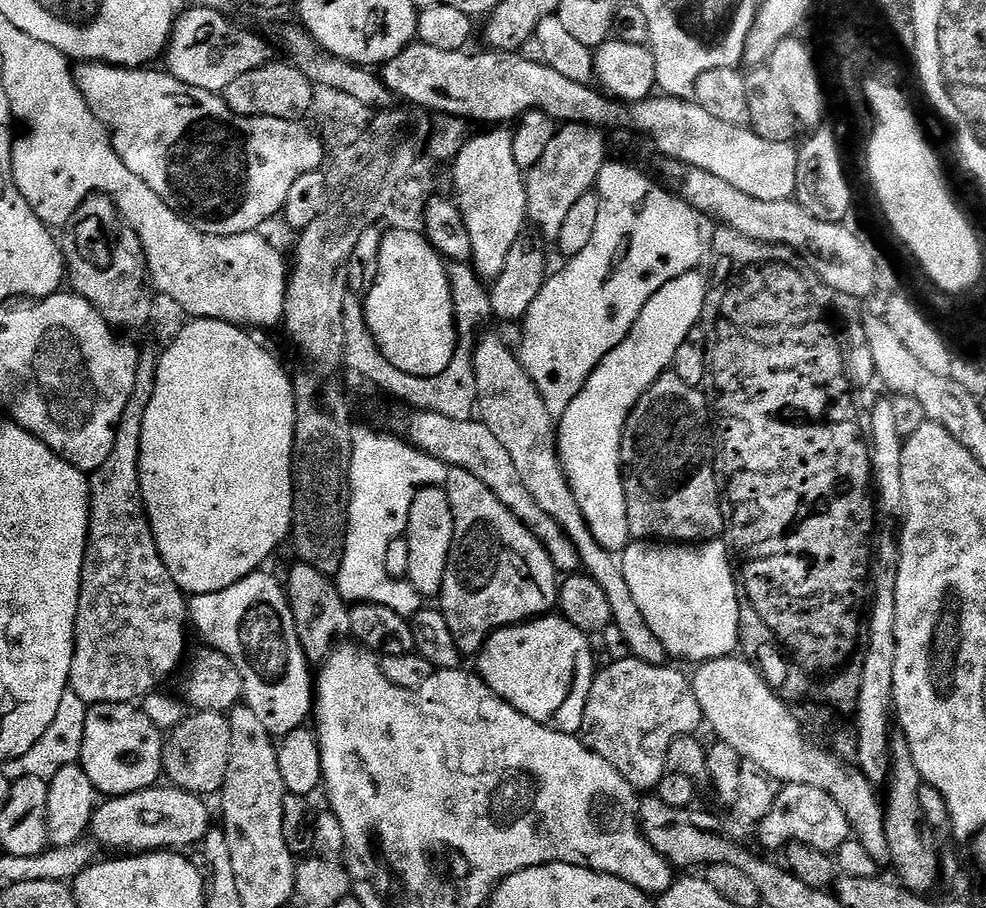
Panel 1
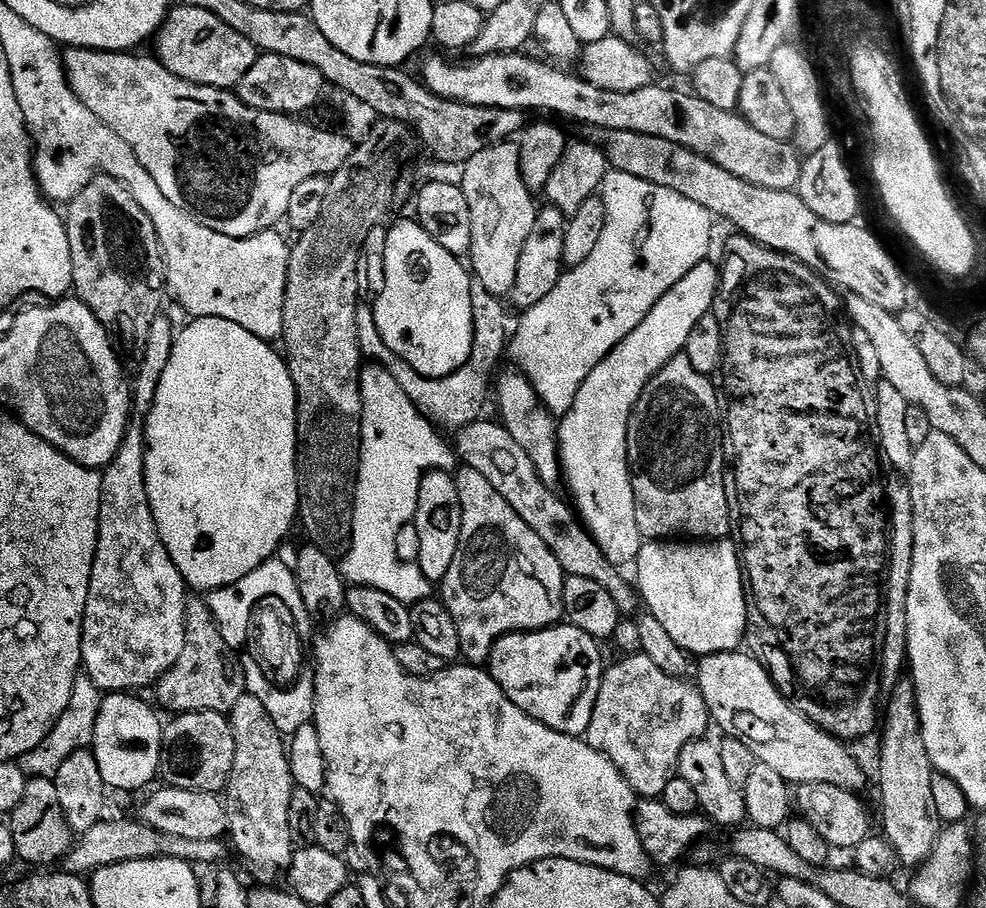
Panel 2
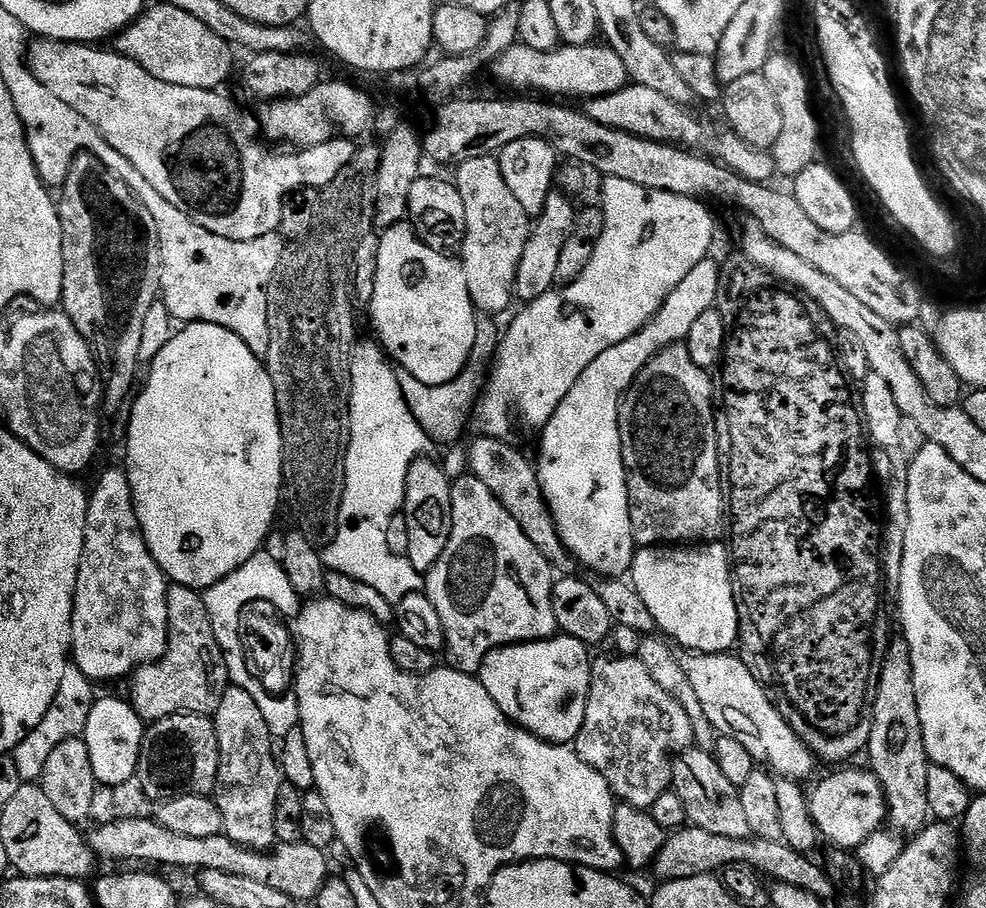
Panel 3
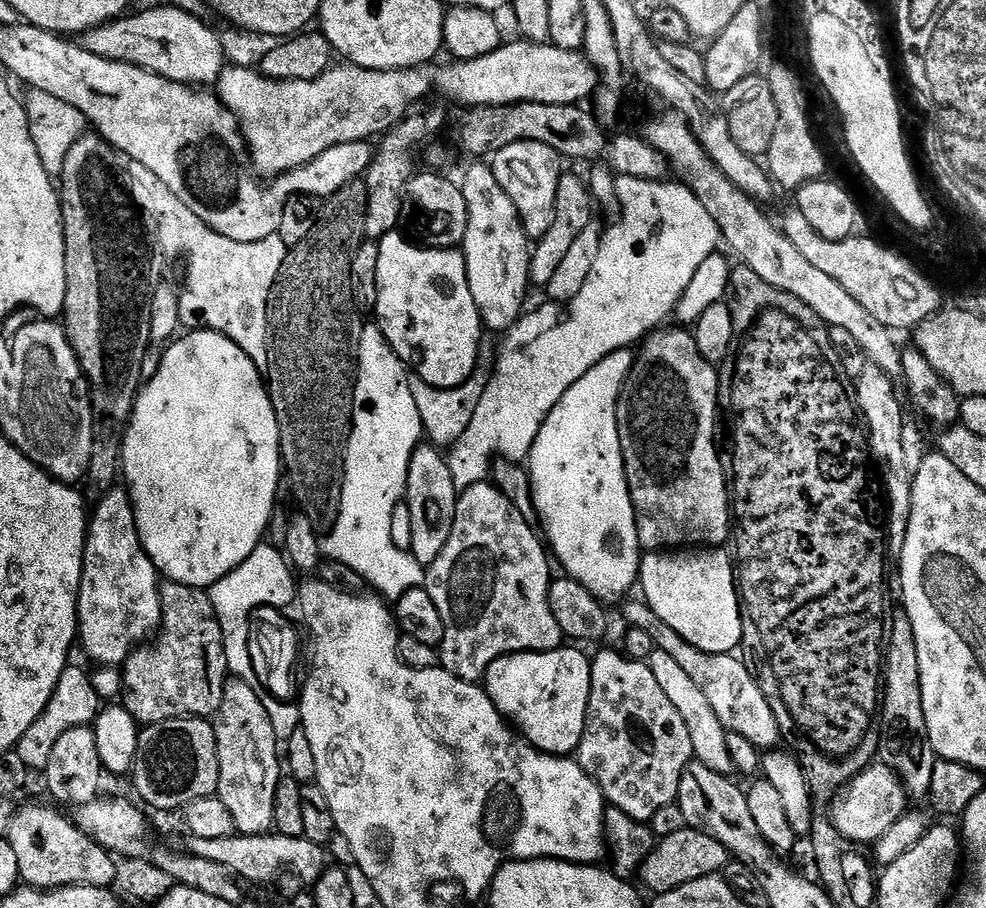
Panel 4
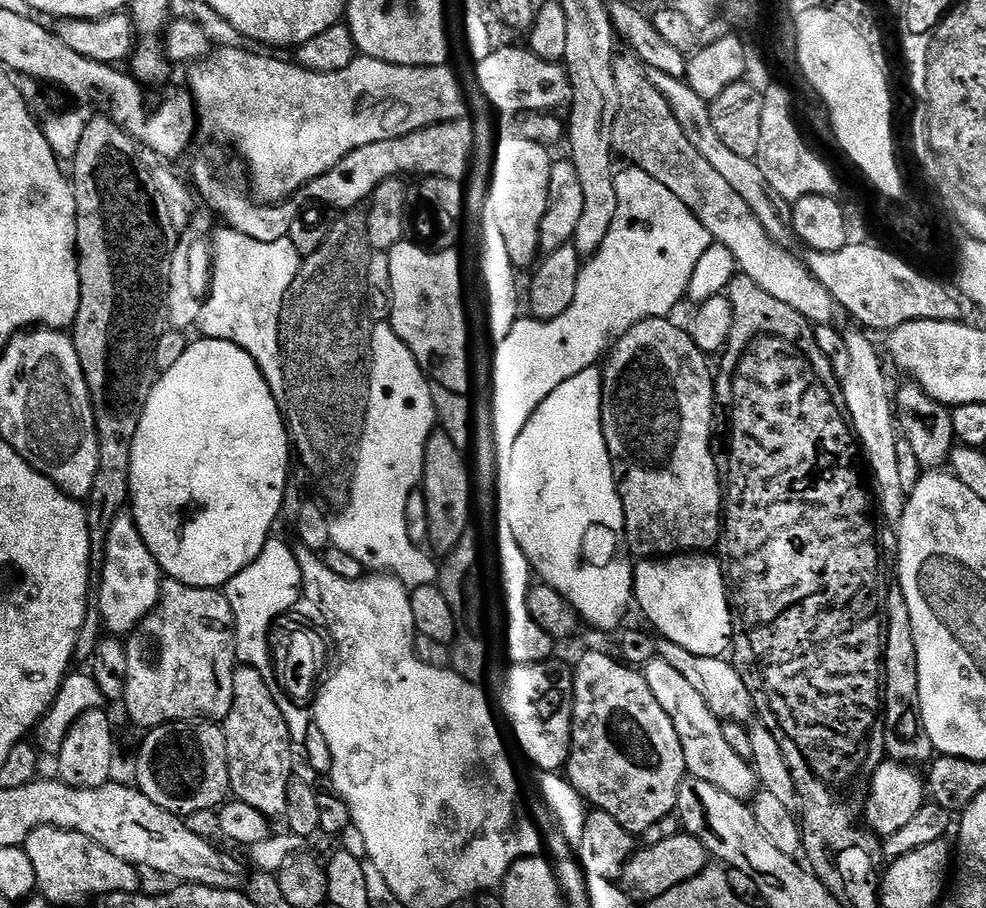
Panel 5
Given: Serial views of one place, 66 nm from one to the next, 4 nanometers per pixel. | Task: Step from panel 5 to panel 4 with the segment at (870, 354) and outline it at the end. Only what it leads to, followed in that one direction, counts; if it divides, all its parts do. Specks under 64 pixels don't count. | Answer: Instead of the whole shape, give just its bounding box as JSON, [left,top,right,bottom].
[854,364,913,558]

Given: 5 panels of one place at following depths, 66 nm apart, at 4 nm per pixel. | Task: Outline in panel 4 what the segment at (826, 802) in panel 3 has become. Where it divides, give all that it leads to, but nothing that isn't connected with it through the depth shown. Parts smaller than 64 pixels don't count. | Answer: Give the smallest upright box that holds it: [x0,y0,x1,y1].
[830,762,910,846]

